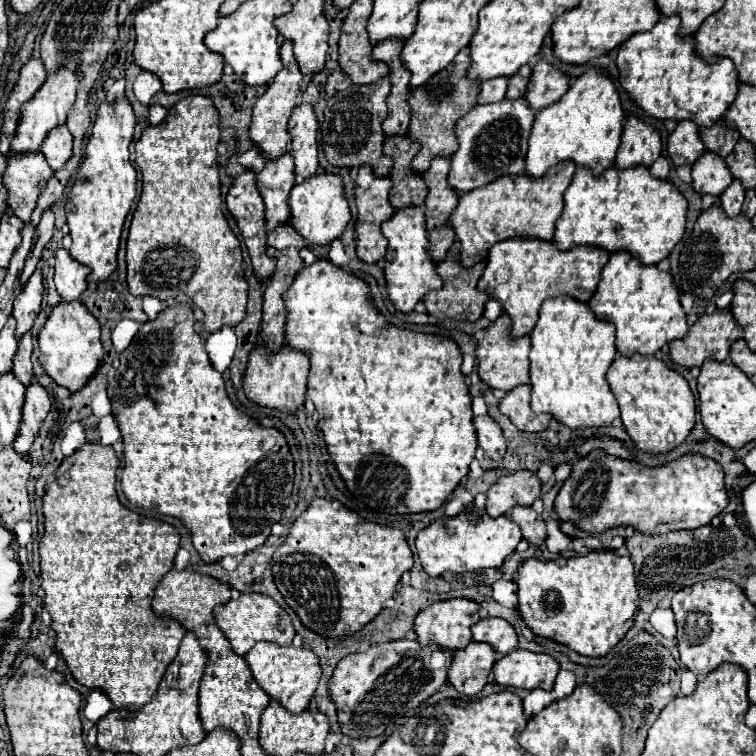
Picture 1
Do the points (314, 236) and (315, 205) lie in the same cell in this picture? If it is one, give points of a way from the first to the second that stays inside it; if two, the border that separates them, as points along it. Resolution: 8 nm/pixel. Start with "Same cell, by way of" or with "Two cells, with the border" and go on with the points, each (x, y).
Same cell, by way of (315, 221)

